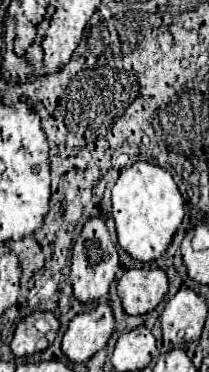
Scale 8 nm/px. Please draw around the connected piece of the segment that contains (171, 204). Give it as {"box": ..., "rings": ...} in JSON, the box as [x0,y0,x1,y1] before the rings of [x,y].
{"box":[113,162,185,262],"rings":[[[135,162],[123,170],[113,186],[113,218],[119,246],[139,262],[153,262],[171,244],[177,228],[185,216],[183,196],[173,176],[149,162]]]}

